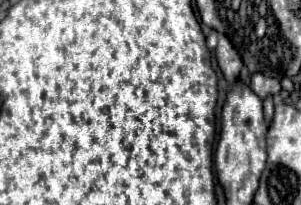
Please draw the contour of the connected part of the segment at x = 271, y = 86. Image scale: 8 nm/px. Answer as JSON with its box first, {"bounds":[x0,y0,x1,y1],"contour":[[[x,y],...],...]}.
{"bounds":[250,73,282,99],"contour":[[[260,73],[252,75],[252,79],[250,79],[250,89],[252,89],[260,99],[266,99],[268,95],[278,95],[278,93],[282,91],[278,79],[260,77]]]}

